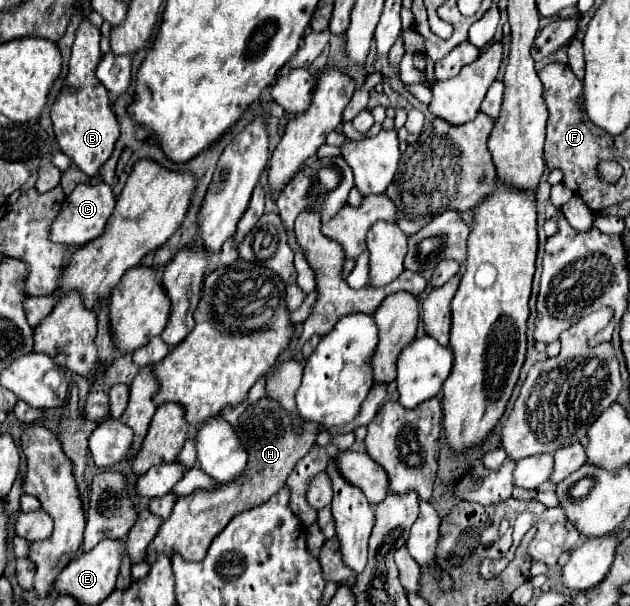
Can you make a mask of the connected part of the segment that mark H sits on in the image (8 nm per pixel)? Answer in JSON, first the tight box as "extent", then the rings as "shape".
{"extent":[146,397,322,563],"shape":[[[262,397],[256,403],[252,403],[240,415],[240,419],[236,423],[236,435],[242,441],[242,445],[244,445],[244,449],[248,451],[248,457],[250,457],[244,473],[238,479],[234,479],[230,483],[222,483],[222,485],[218,485],[210,491],[208,489],[196,489],[192,495],[178,497],[172,515],[166,521],[162,521],[160,531],[156,533],[152,543],[148,545],[146,563],[152,563],[154,557],[158,557],[160,553],[172,557],[174,551],[182,553],[182,557],[186,561],[204,559],[214,537],[228,525],[228,521],[236,513],[268,501],[280,487],[284,487],[286,477],[292,473],[296,463],[312,449],[316,435],[322,429],[316,421],[302,419],[300,425],[304,425],[302,427],[304,433],[296,433],[292,429],[294,425],[290,425],[290,423],[294,423],[290,419],[290,413],[284,411],[270,397]]]}

